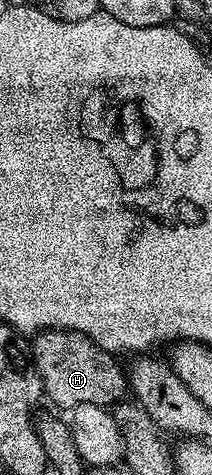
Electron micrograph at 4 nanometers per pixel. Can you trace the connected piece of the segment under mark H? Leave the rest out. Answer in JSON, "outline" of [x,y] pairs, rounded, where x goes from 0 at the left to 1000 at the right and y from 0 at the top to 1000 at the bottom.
{"outline":[[[226,693],[160,703],[137,741],[184,783],[217,842],[283,853],[302,865],[382,848],[524,857],[585,842],[604,806],[585,775],[542,762],[557,760],[547,745],[495,741],[401,705],[335,701],[321,693]]]}

